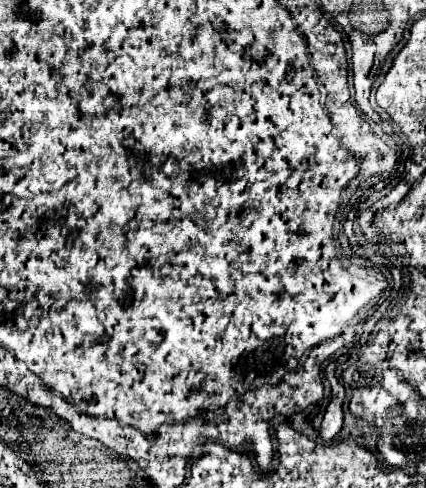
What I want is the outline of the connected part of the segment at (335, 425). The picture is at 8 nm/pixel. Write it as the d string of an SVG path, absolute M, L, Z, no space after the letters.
M335 395L331 399L331 403L327 407L327 413L323 417L323 423L321 423L323 441L335 439L335 435L341 431L341 427L343 427L343 399Z

